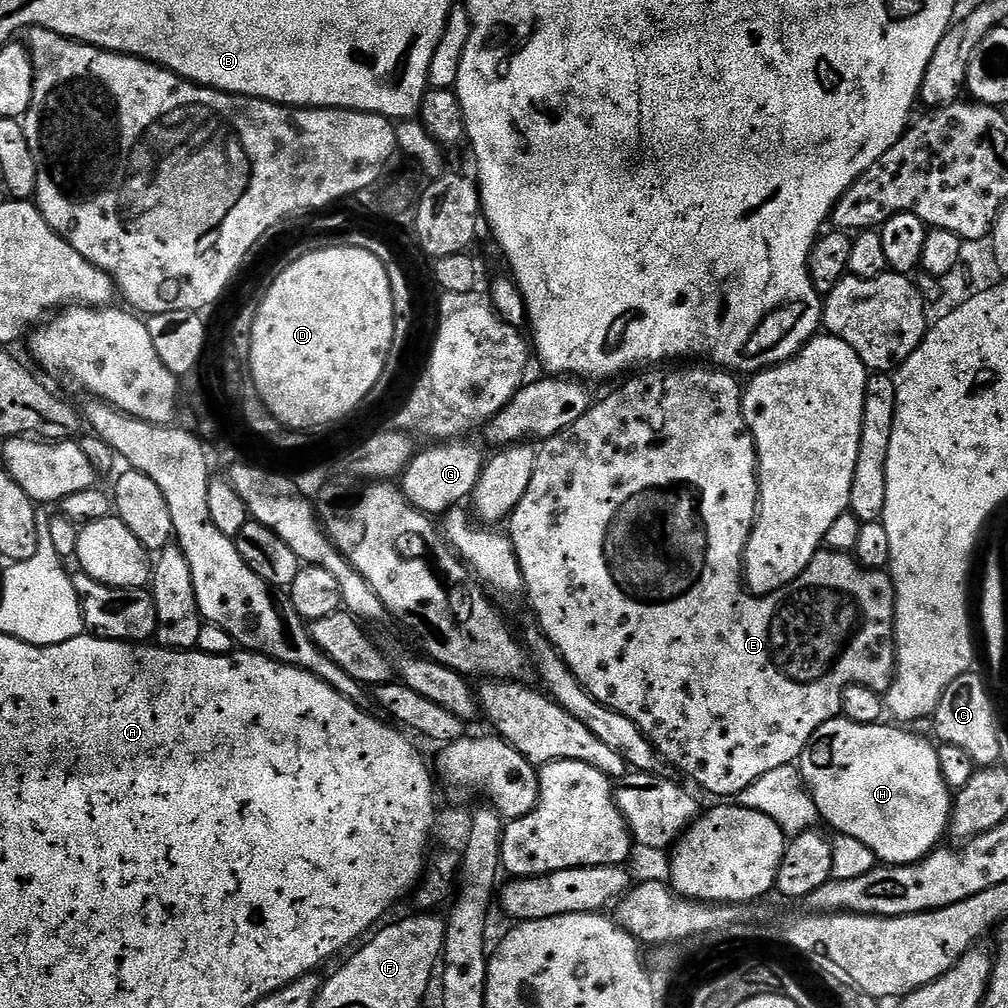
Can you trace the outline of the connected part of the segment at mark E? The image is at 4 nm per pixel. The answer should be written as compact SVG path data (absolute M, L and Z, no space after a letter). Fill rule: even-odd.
M664 366L659 370L644 370L639 374L633 375L633 380L625 379L617 392L609 394L605 400L597 399L578 422L574 422L566 430L554 434L549 440L543 441L539 445L536 454L536 465L534 466L534 478L530 478L530 486L526 494L522 494L522 502L508 517L506 521L506 535L512 541L518 566L522 570L524 579L524 592L528 600L532 603L532 608L536 611L536 620L539 631L552 644L552 647L560 653L560 657L566 662L566 666L574 674L574 678L585 688L591 696L602 706L630 718L634 726L638 726L641 734L648 739L664 759L665 765L677 768L684 776L689 776L700 788L705 788L712 796L724 796L720 798L736 798L746 786L750 786L762 774L770 774L770 770L778 770L778 766L796 764L799 761L802 750L810 742L812 735L826 722L837 719L841 715L840 699L844 693L844 688L851 684L861 684L870 686L870 690L881 694L887 693L888 687L896 679L896 634L894 631L894 621L896 618L896 592L892 589L892 578L887 571L875 572L869 568L864 568L847 552L834 552L831 550L821 550L806 566L806 570L794 582L790 582L782 590L772 592L769 596L753 596L746 590L746 585L742 579L744 570L744 551L746 542L752 533L752 524L756 521L756 506L760 502L760 482L758 479L758 469L756 467L756 443L752 441L752 431L748 429L748 423L744 417L744 394L742 384L739 384L737 377L733 373L715 366L700 366L704 368L676 368L680 366Z

